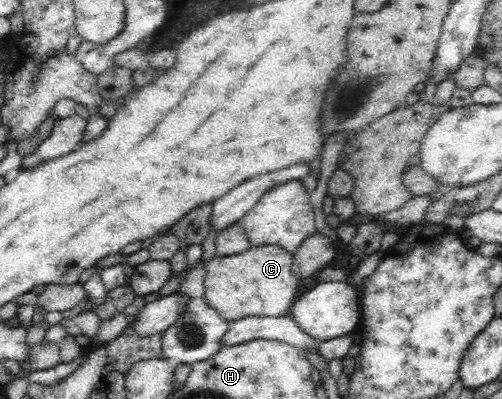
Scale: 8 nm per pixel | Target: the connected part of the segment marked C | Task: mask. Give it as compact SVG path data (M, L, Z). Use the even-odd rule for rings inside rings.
M279 245L250 246L236 255L214 256L205 263L205 300L231 322L243 317L290 315L299 292L298 275L292 272L294 254Z

